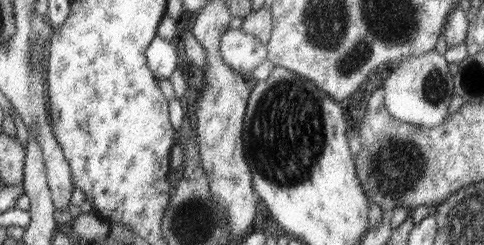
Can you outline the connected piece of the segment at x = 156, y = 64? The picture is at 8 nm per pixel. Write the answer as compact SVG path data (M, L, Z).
M153 38L147 49L147 64L156 78L169 78L177 69L177 43Z

